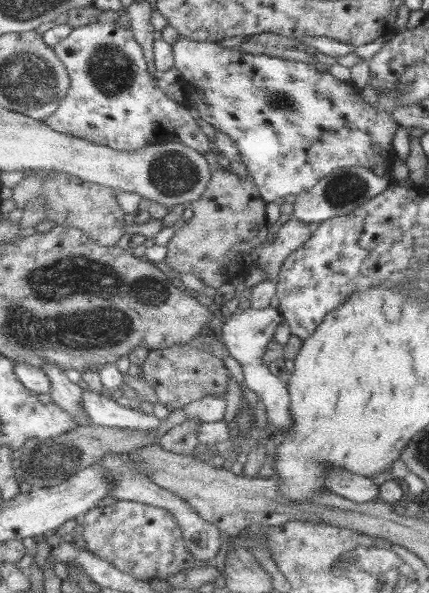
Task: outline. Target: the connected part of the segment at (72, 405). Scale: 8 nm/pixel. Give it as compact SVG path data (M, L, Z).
M44 362L41 365L44 373L50 378L52 389L50 397L54 405L71 413L79 425L94 424L84 408L84 390L66 377L64 370L54 362Z

